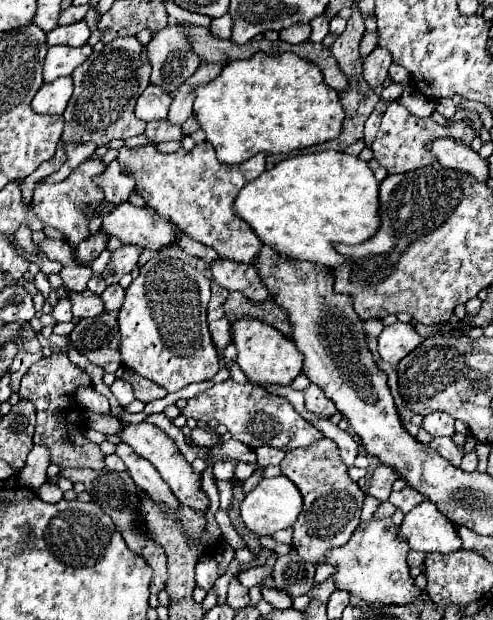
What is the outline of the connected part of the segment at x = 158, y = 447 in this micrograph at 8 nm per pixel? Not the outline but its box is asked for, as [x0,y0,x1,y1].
[119,422,209,514]

